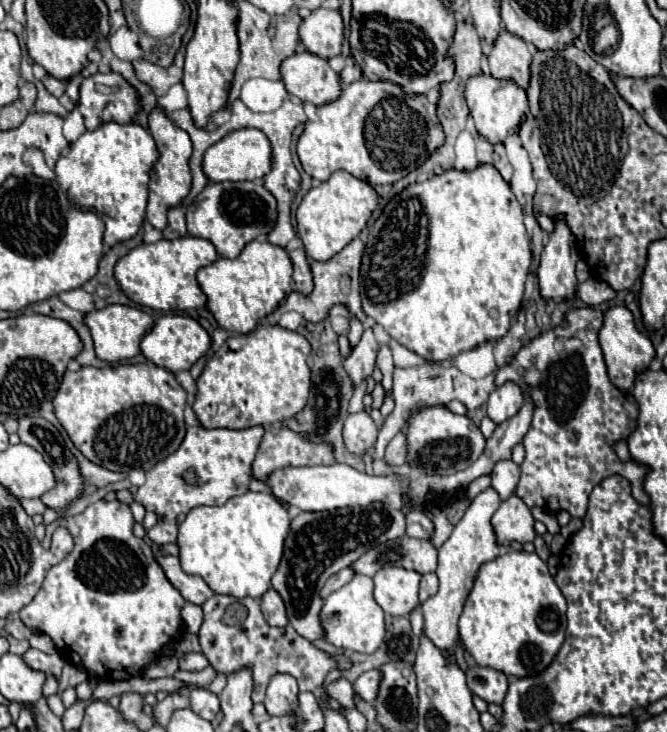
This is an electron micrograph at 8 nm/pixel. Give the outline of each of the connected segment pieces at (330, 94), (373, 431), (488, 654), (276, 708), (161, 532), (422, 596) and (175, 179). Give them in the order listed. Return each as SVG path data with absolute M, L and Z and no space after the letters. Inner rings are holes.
M311 52L289 56L281 64L281 80L291 96L313 106L329 104L343 92L339 74L329 66L325 58Z
M367 412L351 414L343 426L343 440L349 454L363 456L371 452L377 440L377 424L371 420Z
M507 550L481 566L459 618L459 634L479 666L527 678L541 674L557 656L565 640L565 612L567 602L547 564L535 552Z
M279 674L273 676L269 686L267 686L267 696L265 696L265 708L271 716L287 716L297 712L297 682L293 676Z
M203 426L189 428L183 444L171 456L167 456L167 460L159 462L153 470L149 470L145 484L139 486L135 492L135 502L143 504L145 510L155 512L161 518L161 522L157 522L147 532L147 536L159 546L177 542L179 514L187 514L195 506L225 504L229 498L245 494L253 480L251 468L261 438L263 438L263 426L251 426L243 430L229 430L229 428L207 430ZM189 468L195 470L199 478L197 486L191 486L181 478L181 474Z
M433 572L423 574L423 578L421 578L421 588L419 588L419 600L425 602L427 598L435 596L435 592L437 592L437 576L435 576Z
M155 110L149 116L149 132L153 134L157 148L159 148L159 160L153 166L151 172L151 184L149 184L149 204L147 204L147 220L153 228L157 230L165 230L167 228L167 214L171 208L179 206L185 196L191 190L191 168L189 168L189 158L191 158L191 140L187 136L187 132L183 132L181 128L175 128L175 124L171 124L171 120L167 118L165 112Z

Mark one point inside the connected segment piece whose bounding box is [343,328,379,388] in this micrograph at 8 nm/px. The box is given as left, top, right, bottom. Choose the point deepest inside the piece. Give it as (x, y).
(360, 365)

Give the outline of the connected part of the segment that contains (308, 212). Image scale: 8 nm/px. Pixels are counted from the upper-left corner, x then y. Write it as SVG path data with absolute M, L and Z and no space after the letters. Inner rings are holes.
M335 172L327 182L311 188L297 208L297 234L305 246L307 256L319 262L331 260L359 236L377 206L377 190L369 182L359 180L349 172Z

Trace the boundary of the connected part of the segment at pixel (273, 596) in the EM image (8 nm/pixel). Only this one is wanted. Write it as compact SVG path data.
M269 588L263 596L261 596L261 610L265 616L265 622L269 626L277 626L277 628L285 628L289 624L287 614L285 614L285 604L281 600L281 596Z

